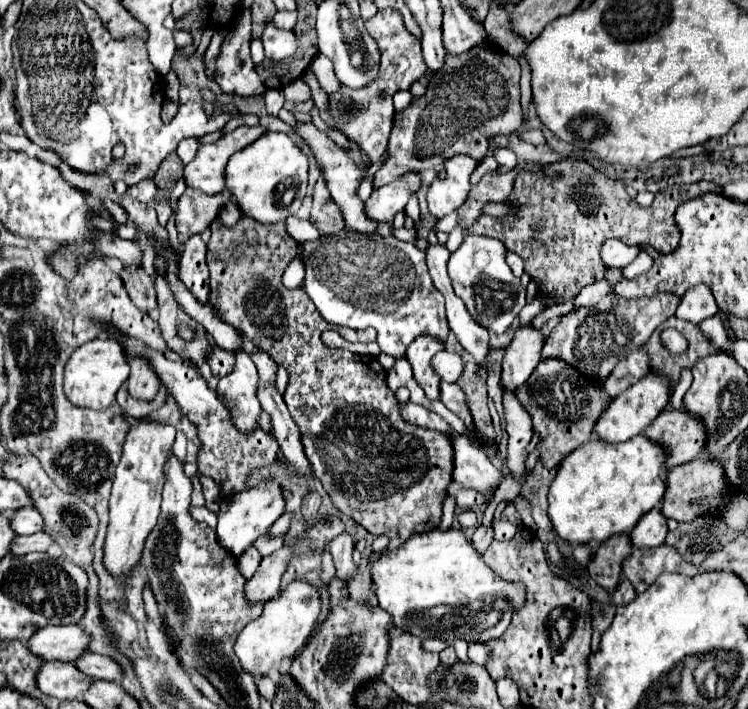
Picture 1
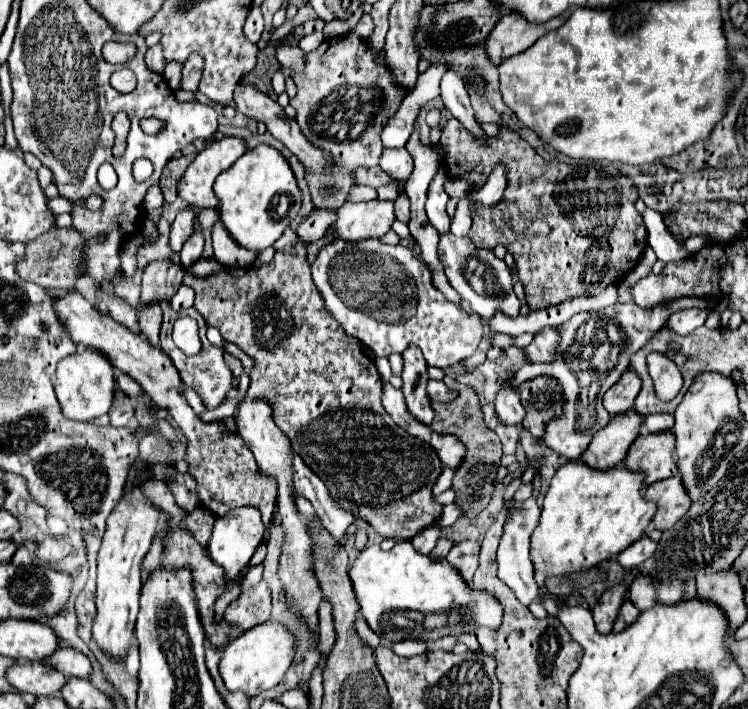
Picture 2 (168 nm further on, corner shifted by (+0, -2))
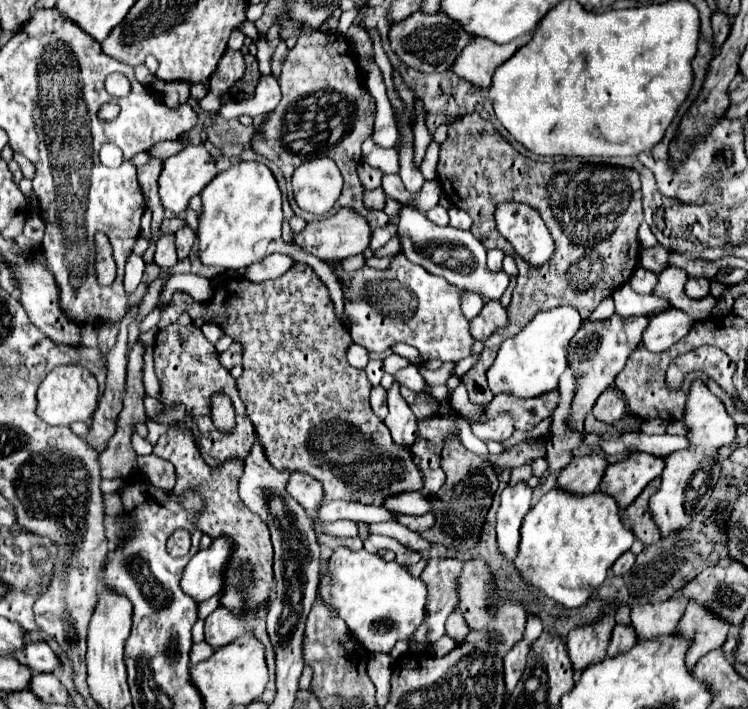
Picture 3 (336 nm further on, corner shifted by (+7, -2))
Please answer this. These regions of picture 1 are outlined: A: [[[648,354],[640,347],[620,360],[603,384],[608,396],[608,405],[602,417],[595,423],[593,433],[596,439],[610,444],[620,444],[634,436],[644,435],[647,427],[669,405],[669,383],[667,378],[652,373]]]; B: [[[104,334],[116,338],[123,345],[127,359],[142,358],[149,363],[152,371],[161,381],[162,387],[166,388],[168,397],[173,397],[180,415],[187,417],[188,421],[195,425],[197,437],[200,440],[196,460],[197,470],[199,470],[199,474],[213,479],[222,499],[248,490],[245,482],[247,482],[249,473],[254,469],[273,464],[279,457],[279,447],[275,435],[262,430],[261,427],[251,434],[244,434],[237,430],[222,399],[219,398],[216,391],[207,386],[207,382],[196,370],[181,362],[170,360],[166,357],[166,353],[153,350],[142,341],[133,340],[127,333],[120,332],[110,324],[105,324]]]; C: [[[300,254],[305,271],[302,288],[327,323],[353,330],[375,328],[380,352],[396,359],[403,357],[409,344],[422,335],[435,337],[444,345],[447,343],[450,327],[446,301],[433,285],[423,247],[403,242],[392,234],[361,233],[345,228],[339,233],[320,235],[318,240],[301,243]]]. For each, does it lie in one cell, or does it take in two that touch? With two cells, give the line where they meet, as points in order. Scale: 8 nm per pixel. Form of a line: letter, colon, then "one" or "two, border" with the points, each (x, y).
A: two, border (651, 372), (630, 386), (609, 400)
B: one
C: one

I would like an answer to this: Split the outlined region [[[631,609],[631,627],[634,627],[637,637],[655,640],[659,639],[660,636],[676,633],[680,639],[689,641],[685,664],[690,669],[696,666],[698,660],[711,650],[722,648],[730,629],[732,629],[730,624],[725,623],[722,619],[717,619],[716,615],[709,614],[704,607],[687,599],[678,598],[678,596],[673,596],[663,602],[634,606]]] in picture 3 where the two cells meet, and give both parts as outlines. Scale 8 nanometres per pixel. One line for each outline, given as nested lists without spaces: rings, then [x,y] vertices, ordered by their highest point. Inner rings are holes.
[[[673,596],[663,602],[634,606],[631,611],[631,627],[637,637],[646,640],[675,634],[678,622],[690,601]]]
[[[687,604],[684,615],[677,625],[676,634],[680,639],[689,641],[688,652],[685,656],[687,668],[692,669],[702,656],[722,648],[727,635],[732,629],[731,625],[716,615],[711,615],[699,604]]]

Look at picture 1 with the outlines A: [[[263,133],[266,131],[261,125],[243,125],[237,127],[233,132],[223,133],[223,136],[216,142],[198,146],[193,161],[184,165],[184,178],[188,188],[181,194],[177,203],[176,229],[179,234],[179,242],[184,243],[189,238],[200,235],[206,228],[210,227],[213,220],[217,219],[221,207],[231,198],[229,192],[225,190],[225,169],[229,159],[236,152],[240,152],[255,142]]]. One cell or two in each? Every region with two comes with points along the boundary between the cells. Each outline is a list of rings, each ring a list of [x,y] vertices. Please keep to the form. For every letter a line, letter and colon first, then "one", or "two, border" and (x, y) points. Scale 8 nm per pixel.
A: two, border (188, 187), (210, 194), (220, 193), (225, 190)

